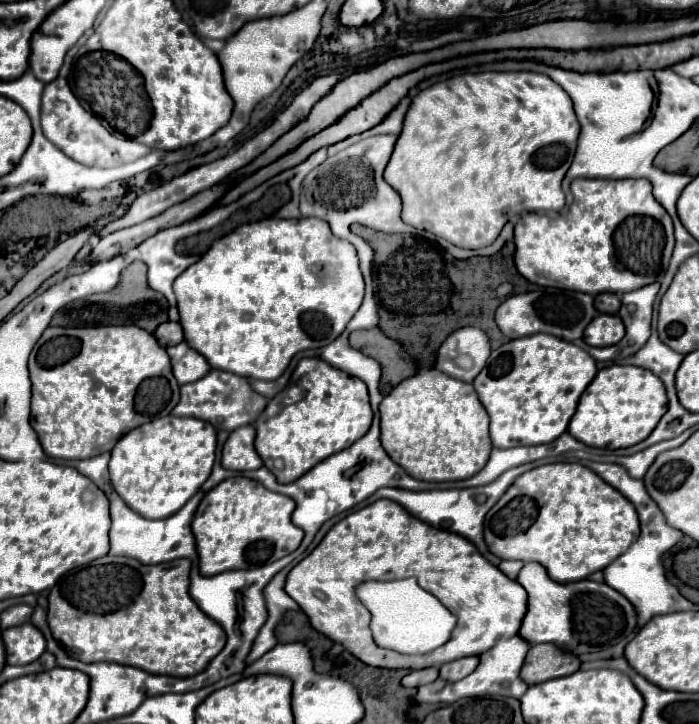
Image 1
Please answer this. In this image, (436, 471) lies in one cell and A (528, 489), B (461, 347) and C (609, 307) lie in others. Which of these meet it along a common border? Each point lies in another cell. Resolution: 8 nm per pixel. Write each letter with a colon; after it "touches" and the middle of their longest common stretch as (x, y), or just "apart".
A: apart
B: touches (450, 375)
C: apart

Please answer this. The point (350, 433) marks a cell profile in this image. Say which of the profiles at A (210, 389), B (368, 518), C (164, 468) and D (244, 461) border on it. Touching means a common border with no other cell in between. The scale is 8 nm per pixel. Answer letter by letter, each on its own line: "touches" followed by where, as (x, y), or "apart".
A: touches (261, 411)
B: apart
C: apart
D: touches (254, 446)

